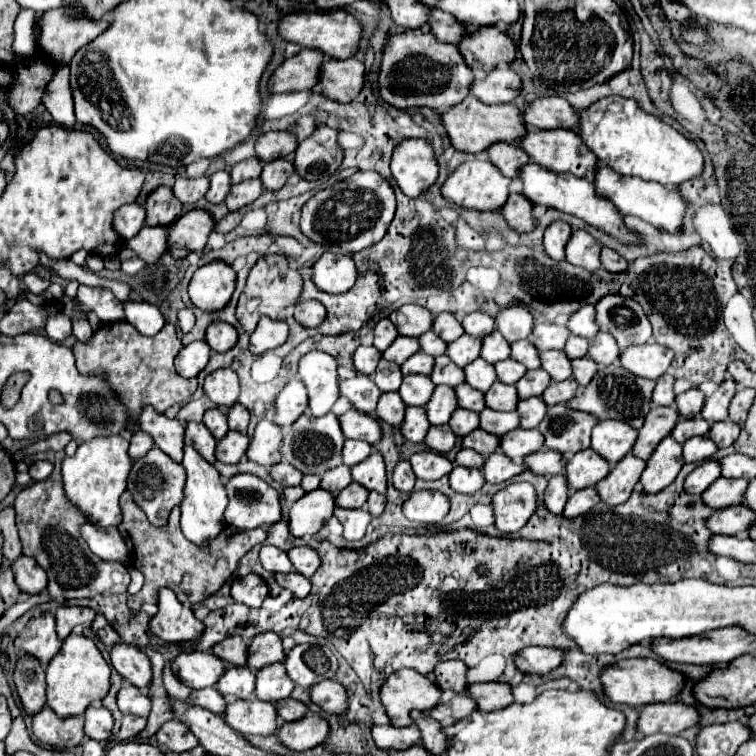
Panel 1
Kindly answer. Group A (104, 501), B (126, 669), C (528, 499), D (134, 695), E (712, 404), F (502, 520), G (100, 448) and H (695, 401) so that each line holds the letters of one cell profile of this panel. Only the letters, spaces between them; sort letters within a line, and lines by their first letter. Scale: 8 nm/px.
A G
B
C F
D
E
H

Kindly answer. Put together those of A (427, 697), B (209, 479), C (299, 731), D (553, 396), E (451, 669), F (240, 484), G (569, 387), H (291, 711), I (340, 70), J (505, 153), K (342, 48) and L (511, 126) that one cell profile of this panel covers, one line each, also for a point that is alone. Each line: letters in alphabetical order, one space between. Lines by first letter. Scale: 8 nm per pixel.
A
B
C
D G
E
F
H
I
J
K
L

